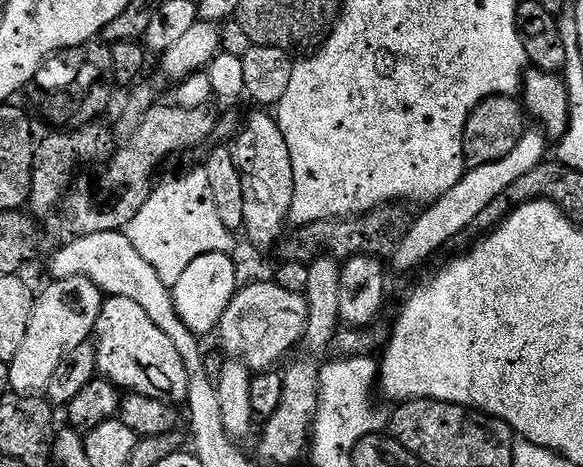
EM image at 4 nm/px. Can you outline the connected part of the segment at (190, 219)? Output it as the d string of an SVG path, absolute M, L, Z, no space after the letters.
M196 166L193 172L177 180L157 183L146 206L128 223L126 235L134 242L134 250L150 262L158 278L171 289L194 258L202 258L202 254L231 253L237 239L229 228L222 226L222 218L218 218L214 194L210 194L210 178L203 166Z

